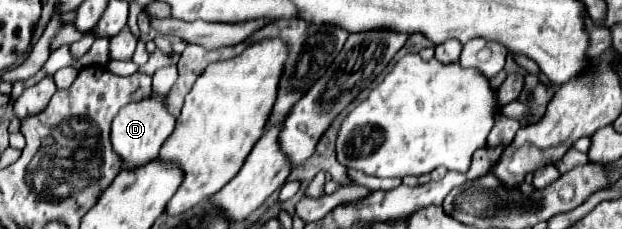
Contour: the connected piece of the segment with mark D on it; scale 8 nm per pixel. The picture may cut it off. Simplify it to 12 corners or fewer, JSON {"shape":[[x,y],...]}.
{"shape":[[167,95],[121,107],[111,141],[123,169],[155,159],[175,129]]}

